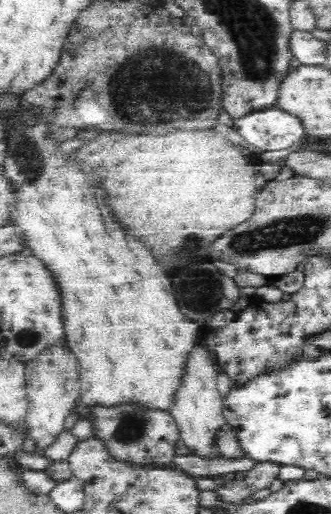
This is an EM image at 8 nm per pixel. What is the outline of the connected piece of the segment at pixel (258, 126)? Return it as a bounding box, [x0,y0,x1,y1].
[233,108,307,153]

